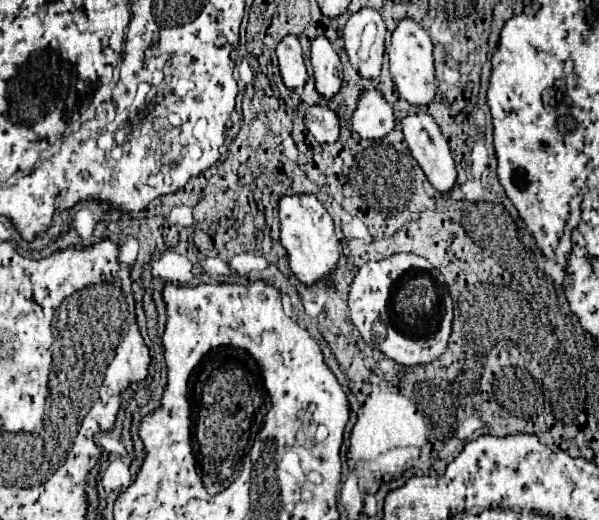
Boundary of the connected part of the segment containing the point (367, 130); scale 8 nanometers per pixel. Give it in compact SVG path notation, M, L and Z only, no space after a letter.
M365 89L359 95L357 109L353 111L353 129L363 139L381 139L393 129L393 109L385 97L375 89Z

